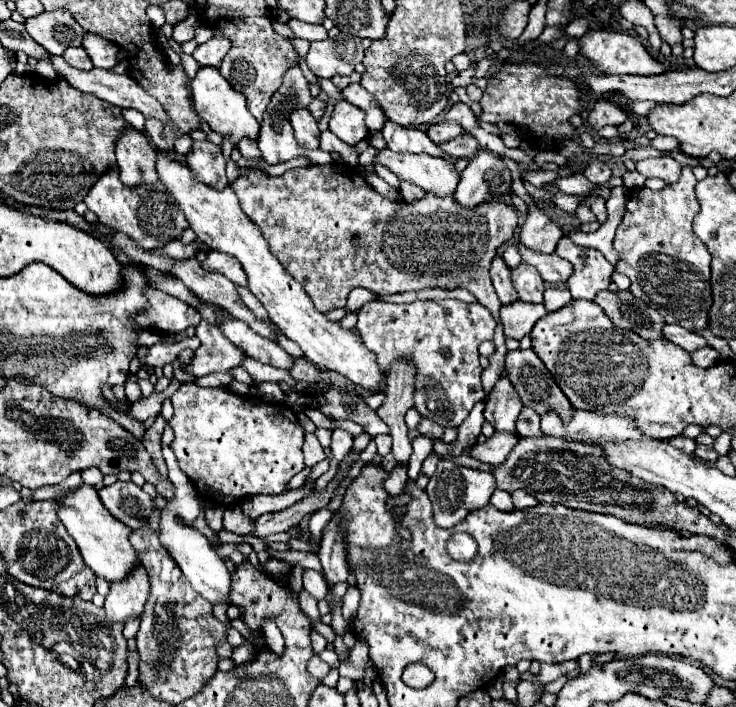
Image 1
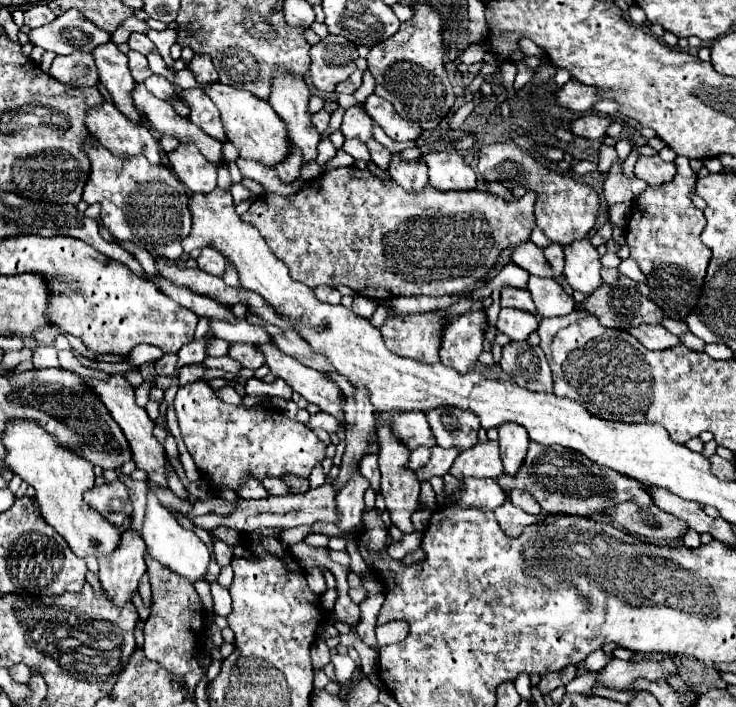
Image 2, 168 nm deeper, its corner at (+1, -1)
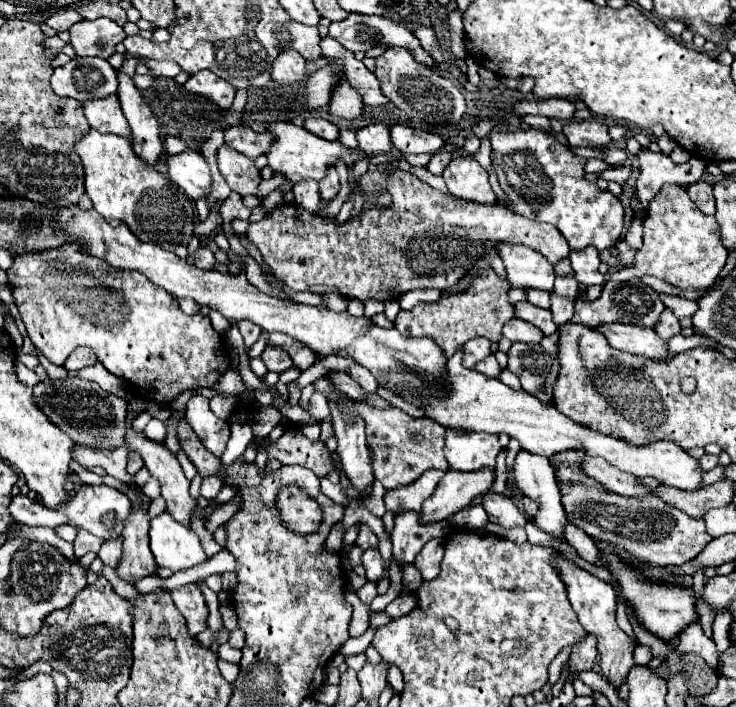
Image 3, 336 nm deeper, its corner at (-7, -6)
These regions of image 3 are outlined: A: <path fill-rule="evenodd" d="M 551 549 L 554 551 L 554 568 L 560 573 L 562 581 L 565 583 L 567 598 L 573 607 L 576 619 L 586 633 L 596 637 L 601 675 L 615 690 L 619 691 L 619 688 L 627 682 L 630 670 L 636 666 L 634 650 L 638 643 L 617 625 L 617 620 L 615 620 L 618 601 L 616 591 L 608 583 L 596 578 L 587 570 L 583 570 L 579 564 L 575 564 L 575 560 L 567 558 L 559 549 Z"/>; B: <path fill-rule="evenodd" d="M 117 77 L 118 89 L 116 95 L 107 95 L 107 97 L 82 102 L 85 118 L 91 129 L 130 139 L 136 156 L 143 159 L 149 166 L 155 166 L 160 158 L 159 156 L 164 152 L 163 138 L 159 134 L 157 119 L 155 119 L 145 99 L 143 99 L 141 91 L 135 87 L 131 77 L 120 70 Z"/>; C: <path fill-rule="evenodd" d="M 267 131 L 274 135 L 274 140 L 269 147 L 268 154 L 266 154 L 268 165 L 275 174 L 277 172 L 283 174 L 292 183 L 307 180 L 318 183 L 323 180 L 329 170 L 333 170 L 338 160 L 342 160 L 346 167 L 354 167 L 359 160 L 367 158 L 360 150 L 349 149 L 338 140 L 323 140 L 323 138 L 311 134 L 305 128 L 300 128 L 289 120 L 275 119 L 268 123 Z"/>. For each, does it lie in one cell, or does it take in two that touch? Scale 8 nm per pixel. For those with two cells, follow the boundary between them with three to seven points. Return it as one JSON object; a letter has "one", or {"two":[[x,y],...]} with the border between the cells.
{"A":"one","B":{"two":[[116,94],[121,111],[129,126],[130,138]]},"C":"one"}

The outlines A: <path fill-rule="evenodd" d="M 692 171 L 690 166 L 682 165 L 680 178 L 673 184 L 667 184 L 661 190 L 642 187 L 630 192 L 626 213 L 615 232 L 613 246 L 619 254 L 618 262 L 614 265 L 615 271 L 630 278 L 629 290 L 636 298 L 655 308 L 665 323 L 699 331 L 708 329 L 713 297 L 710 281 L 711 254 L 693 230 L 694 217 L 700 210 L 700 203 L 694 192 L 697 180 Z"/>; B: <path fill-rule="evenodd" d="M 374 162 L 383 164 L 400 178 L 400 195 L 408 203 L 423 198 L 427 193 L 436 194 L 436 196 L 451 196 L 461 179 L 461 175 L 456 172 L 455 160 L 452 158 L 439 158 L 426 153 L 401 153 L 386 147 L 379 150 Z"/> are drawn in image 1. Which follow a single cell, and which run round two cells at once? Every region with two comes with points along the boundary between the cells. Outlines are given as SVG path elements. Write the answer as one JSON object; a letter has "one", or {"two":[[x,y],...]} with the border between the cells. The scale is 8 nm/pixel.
{"A":"one","B":{"two":[[400,181],[403,179],[415,183],[426,193]]}}

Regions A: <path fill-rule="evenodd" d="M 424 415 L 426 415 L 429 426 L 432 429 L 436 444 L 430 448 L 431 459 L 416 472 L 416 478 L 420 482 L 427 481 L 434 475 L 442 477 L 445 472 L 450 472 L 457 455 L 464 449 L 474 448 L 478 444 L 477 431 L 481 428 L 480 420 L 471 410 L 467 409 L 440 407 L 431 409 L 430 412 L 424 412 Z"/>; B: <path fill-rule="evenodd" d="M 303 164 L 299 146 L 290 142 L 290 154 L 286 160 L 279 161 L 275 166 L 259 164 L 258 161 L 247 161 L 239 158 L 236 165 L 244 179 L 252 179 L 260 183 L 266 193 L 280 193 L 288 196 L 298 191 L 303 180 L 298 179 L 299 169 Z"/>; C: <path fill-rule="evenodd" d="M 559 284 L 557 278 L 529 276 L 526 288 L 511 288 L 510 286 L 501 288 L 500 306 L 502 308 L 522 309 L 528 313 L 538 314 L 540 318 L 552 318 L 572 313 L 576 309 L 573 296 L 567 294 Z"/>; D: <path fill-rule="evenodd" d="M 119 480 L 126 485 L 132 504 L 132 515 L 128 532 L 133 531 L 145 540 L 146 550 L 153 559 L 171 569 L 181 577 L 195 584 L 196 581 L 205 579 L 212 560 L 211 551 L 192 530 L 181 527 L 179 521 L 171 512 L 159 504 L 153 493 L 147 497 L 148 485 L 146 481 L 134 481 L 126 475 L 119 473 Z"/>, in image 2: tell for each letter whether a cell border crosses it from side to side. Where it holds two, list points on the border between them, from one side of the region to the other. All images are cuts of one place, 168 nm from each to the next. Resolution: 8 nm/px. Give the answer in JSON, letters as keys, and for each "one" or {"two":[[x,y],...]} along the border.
{"A":{"two":[[435,444],[439,444],[444,448],[457,447],[460,451]]},"B":{"two":[[272,166],[282,181],[289,183],[298,179]]},"C":{"two":[[525,288],[531,296],[537,313]]},"D":{"two":[[147,497],[144,516],[141,534]]}}

